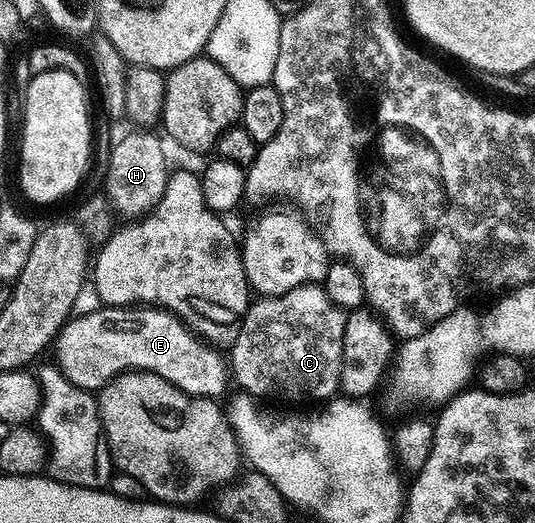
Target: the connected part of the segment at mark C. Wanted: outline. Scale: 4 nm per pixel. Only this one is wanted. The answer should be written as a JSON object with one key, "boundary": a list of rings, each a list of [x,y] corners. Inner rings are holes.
{"boundary":[[[324,285],[300,286],[286,294],[261,296],[250,305],[231,347],[231,374],[244,393],[258,400],[328,400],[341,390],[347,314],[327,296]]]}

